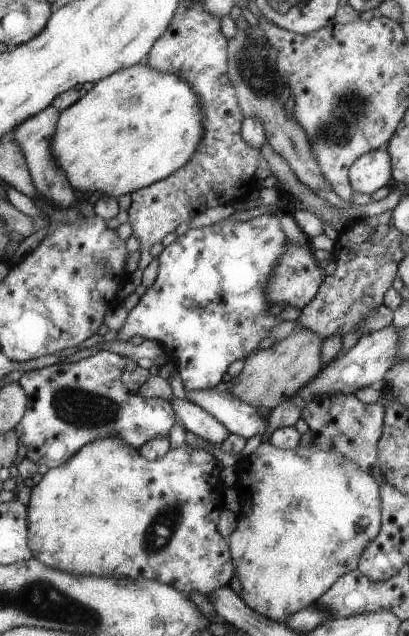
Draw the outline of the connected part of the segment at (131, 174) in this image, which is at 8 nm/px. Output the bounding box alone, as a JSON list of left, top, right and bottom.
[50,61,207,198]

